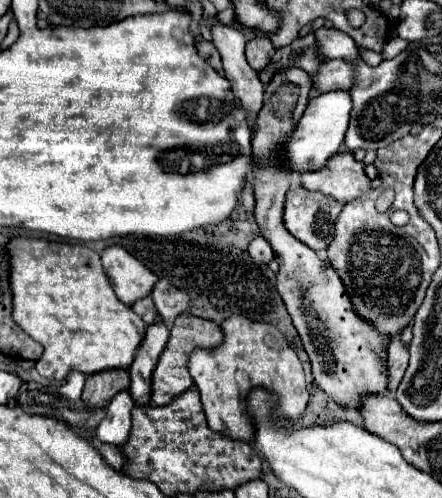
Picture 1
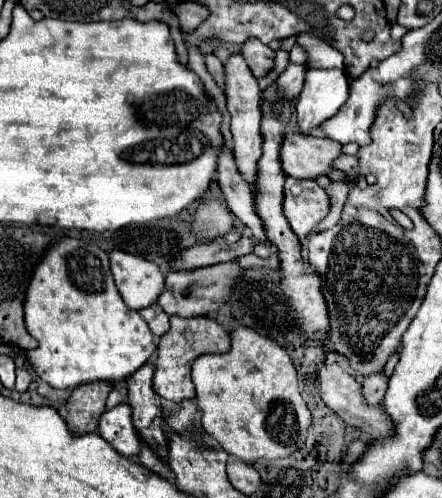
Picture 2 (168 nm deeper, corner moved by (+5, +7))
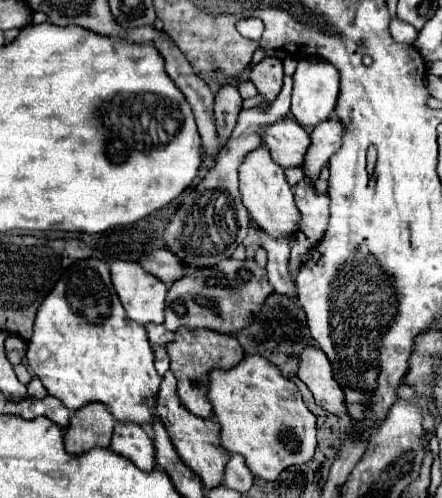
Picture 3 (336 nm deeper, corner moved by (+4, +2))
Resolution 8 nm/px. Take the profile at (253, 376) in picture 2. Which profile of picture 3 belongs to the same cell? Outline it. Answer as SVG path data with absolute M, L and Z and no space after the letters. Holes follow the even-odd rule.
M246 356L232 370L212 370L208 398L222 426L222 446L242 454L250 472L262 480L276 480L282 470L304 464L316 450L316 418L302 402L300 390L262 356Z

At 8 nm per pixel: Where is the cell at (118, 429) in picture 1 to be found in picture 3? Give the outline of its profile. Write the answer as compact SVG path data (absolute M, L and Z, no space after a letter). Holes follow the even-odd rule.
M116 424L110 450L128 458L142 472L152 472L156 468L156 456L154 456L156 448L152 438L148 438L148 432L142 426Z

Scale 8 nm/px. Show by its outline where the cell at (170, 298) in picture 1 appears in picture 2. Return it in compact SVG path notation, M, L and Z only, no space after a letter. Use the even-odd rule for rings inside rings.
M219 263L195 271L169 271L165 277L165 289L159 295L157 303L167 315L179 315L179 317L213 315L217 311L217 305L229 301L233 279L241 275L243 269L237 263Z

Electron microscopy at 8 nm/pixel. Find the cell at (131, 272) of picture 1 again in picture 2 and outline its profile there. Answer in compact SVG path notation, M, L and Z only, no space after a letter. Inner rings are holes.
M113 249L109 253L109 259L117 291L129 309L139 311L145 305L153 305L157 301L165 277L155 263L119 249Z

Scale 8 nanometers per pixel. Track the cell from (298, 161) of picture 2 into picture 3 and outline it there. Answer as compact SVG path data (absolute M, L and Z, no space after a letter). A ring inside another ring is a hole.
M278 120L262 128L262 142L282 168L300 166L310 146L308 132L296 120Z

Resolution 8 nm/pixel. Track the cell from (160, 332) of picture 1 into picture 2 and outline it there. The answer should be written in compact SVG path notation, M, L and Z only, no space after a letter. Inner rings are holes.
M147 361L125 381L129 389L129 405L133 409L133 423L137 431L145 433L145 437L153 441L153 447L157 447L157 445L167 445L167 437L161 425L161 415L163 415L161 397L153 391L151 377L153 377L153 363Z

